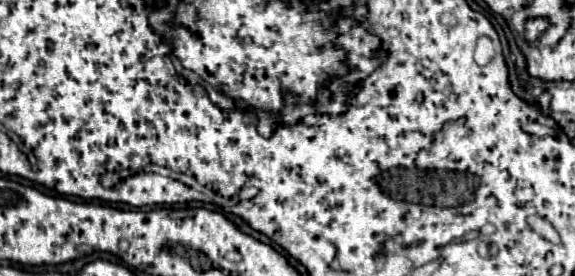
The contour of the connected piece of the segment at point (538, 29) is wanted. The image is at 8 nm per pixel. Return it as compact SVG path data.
M534 18L534 20L530 20L528 26L526 26L526 40L528 40L528 42L536 42L546 28L548 28L548 20L544 20L544 18Z

